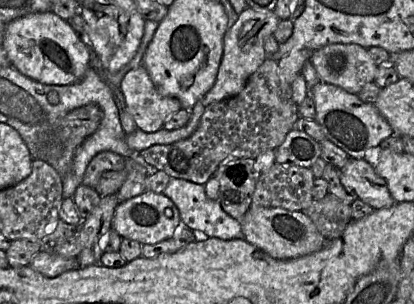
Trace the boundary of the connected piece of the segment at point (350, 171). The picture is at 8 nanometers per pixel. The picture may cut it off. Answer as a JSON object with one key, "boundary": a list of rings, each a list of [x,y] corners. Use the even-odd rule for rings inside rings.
{"boundary":[[[349,157],[340,171],[358,199],[374,210],[390,208],[395,204],[386,181],[377,174],[373,165],[366,159]]]}

